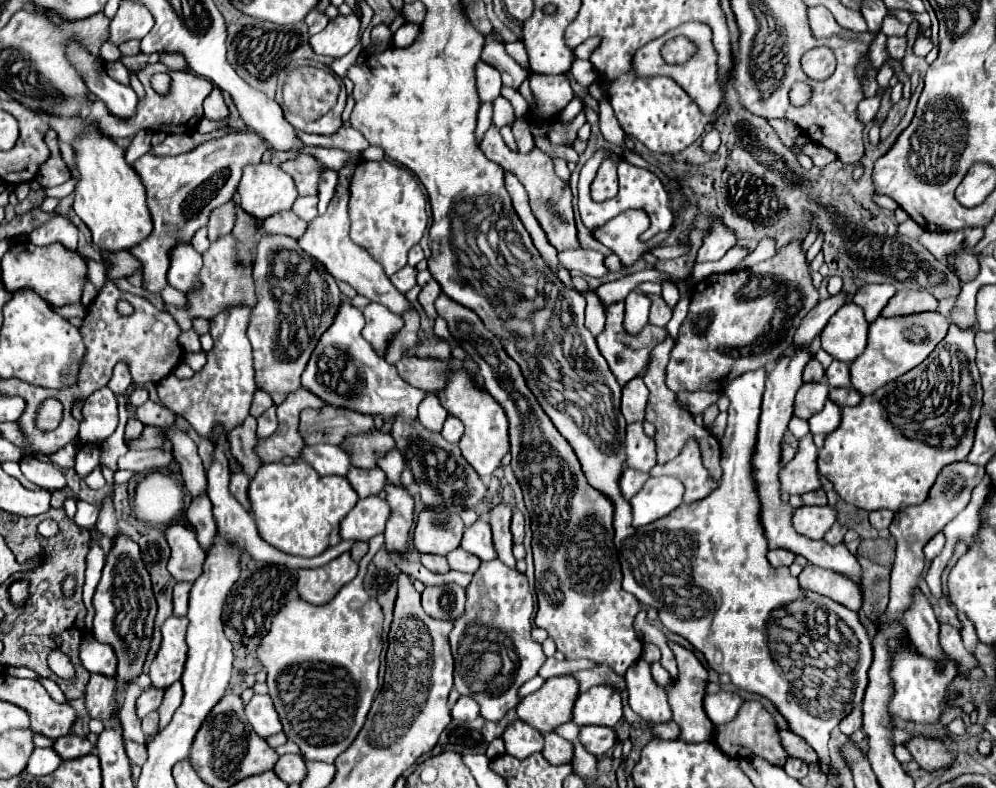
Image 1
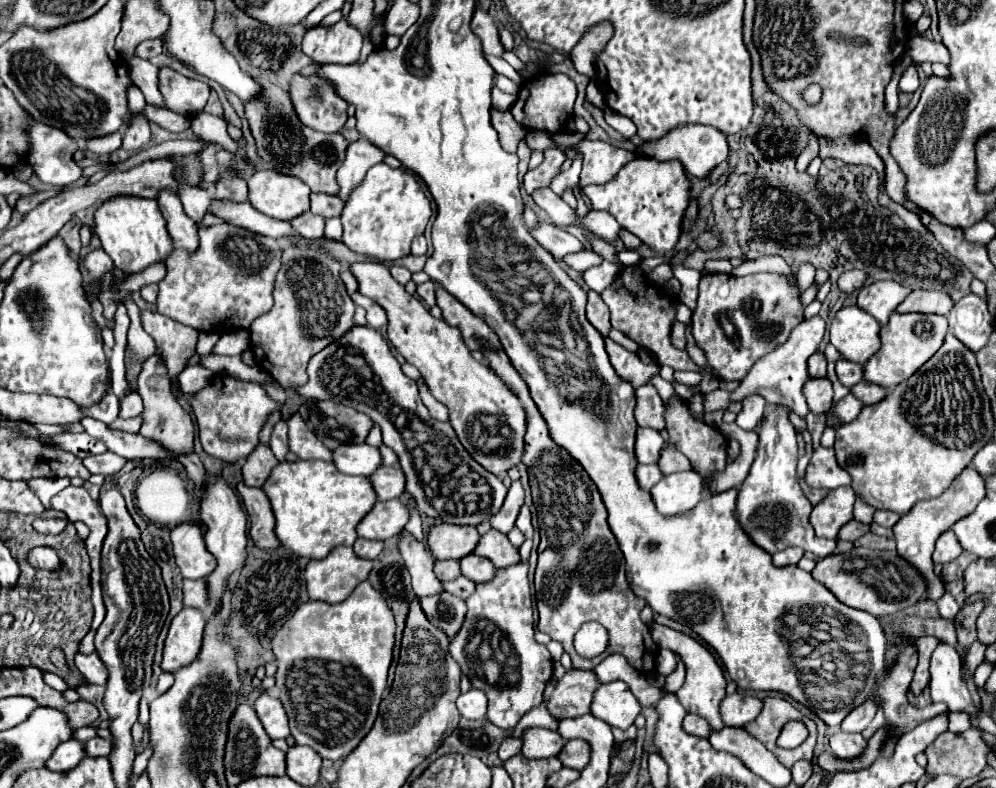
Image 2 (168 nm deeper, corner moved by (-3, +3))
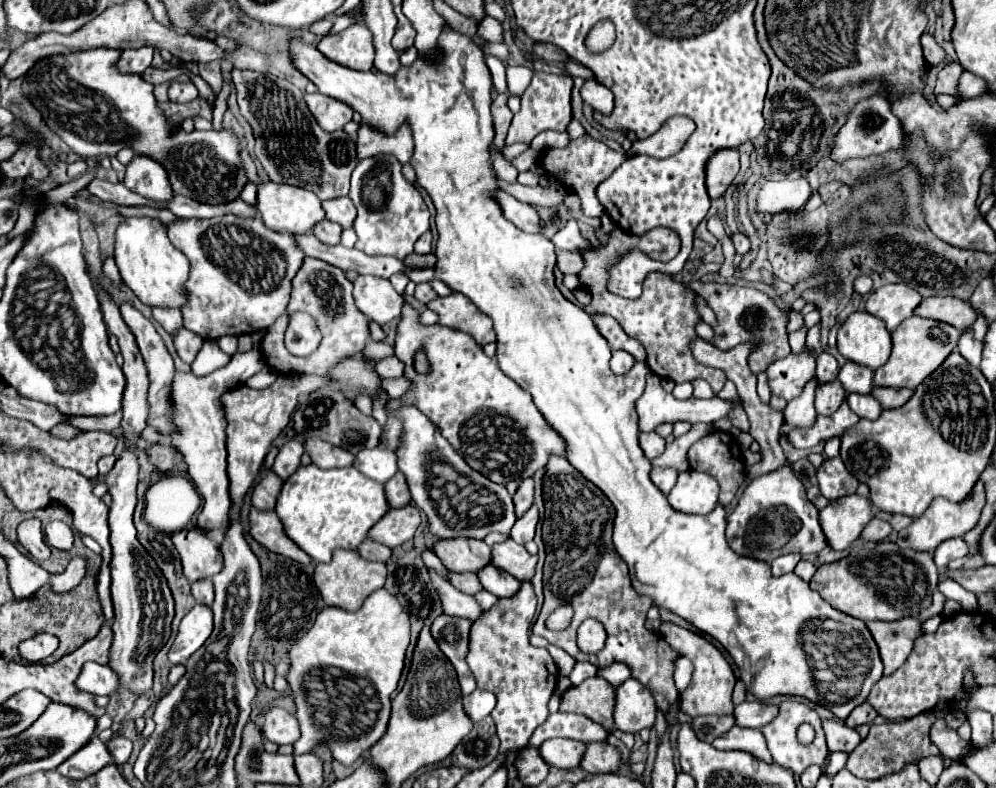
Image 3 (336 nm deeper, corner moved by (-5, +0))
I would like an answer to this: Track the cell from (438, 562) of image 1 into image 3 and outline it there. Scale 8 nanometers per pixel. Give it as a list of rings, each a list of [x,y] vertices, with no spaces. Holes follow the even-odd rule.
[[[450,571],[450,583],[458,591],[468,593],[468,595],[478,593],[482,589],[482,585],[480,585],[480,581],[478,581],[478,577],[474,573],[454,573],[454,571]]]

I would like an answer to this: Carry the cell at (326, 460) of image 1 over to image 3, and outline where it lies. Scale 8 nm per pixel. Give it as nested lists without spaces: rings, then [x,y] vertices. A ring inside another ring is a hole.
[[[380,445],[374,447],[374,449],[358,451],[352,465],[362,475],[366,475],[366,477],[370,477],[378,483],[386,483],[398,471],[396,453],[392,449],[386,449],[386,447],[380,447]]]

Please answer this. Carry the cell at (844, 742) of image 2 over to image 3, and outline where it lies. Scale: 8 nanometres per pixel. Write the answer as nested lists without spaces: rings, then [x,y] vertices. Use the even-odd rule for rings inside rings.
[[[822,721],[824,733],[826,733],[826,741],[828,741],[828,749],[830,751],[846,751],[850,753],[862,739],[860,735],[846,727],[846,723],[842,721]]]

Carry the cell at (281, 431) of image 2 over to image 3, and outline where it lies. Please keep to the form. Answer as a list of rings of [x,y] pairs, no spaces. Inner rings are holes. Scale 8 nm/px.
[[[290,439],[282,445],[282,449],[278,451],[276,455],[276,461],[272,465],[274,473],[280,477],[280,479],[286,479],[290,475],[290,471],[296,471],[298,465],[300,465],[300,457],[304,453],[304,447],[298,439]]]

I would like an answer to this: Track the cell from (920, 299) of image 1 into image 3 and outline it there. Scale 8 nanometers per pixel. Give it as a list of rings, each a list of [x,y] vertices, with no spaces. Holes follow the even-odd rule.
[[[934,297],[934,299],[924,299],[918,305],[918,311],[914,311],[918,317],[928,317],[936,321],[950,323],[958,331],[964,331],[972,327],[976,321],[976,311],[972,309],[970,303],[962,299],[950,299],[950,297]]]

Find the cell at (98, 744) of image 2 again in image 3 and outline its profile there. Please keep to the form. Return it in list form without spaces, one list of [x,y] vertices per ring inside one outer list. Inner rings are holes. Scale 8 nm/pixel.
[[[120,735],[112,737],[106,743],[106,747],[110,747],[110,755],[112,755],[112,759],[114,759],[116,765],[122,765],[130,757],[130,753],[132,753],[132,741],[128,741],[128,739],[120,737]]]

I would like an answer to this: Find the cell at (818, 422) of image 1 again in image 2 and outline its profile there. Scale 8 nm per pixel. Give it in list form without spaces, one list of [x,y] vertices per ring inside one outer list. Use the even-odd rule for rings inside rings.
[[[848,394],[846,398],[842,398],[842,400],[838,402],[838,406],[836,406],[836,416],[840,418],[840,422],[852,422],[852,420],[856,420],[856,416],[860,414],[862,406],[864,406],[864,404],[862,404],[860,400],[856,400],[854,394]]]

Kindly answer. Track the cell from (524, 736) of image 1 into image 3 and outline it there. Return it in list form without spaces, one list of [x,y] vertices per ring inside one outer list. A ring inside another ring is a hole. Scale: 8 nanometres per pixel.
[[[548,739],[538,747],[538,751],[550,767],[572,769],[572,767],[578,767],[584,747],[586,747],[584,743],[574,739]]]

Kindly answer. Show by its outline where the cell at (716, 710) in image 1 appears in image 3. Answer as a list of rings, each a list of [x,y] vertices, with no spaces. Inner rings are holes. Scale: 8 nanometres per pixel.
[[[744,701],[740,705],[736,705],[734,709],[734,717],[736,717],[736,725],[738,727],[752,727],[752,729],[760,729],[766,723],[770,723],[778,713],[776,705],[766,705],[760,701]]]

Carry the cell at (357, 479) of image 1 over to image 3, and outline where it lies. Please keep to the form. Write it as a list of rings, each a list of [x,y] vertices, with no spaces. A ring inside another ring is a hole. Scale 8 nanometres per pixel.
[[[398,471],[398,475],[394,475],[394,479],[386,481],[384,487],[386,487],[386,499],[388,499],[390,507],[404,507],[404,505],[408,505],[412,501],[406,479],[404,479],[404,475],[400,471]]]

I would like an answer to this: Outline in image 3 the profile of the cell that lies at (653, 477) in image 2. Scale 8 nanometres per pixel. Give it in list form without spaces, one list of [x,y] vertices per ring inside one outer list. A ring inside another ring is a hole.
[[[652,467],[652,471],[650,471],[650,479],[656,483],[656,487],[664,495],[674,487],[676,477],[678,477],[678,473],[674,473],[672,469],[664,469],[664,467]]]

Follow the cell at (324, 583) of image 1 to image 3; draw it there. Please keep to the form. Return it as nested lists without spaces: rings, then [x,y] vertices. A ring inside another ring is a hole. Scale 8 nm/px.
[[[336,549],[332,555],[332,561],[316,565],[316,571],[314,571],[314,583],[316,583],[324,603],[342,607],[346,611],[356,611],[372,591],[376,591],[384,585],[384,579],[386,579],[384,563],[366,561],[356,551],[348,551],[348,549]]]

